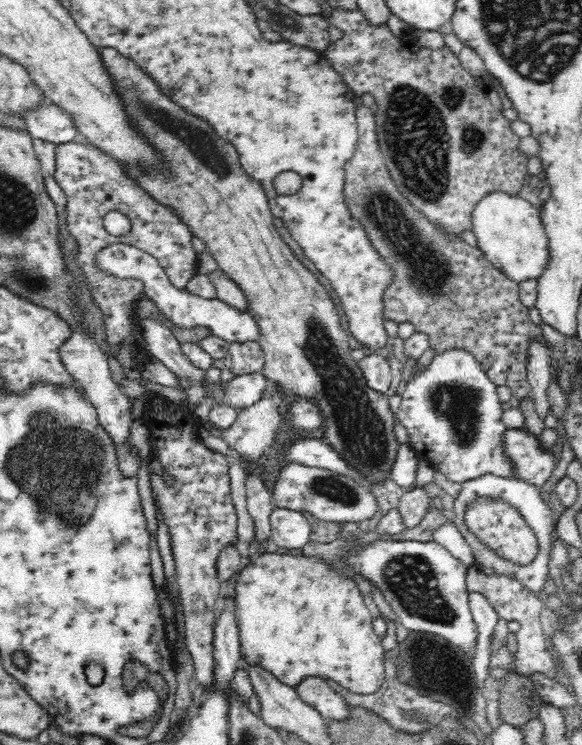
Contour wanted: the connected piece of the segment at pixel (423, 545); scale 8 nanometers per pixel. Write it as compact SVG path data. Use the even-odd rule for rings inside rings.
M372 540L360 550L348 552L346 562L356 574L370 580L390 604L400 630L428 632L446 638L471 659L476 646L477 627L469 608L469 590L464 576L466 565L454 558L450 551L432 540Z

